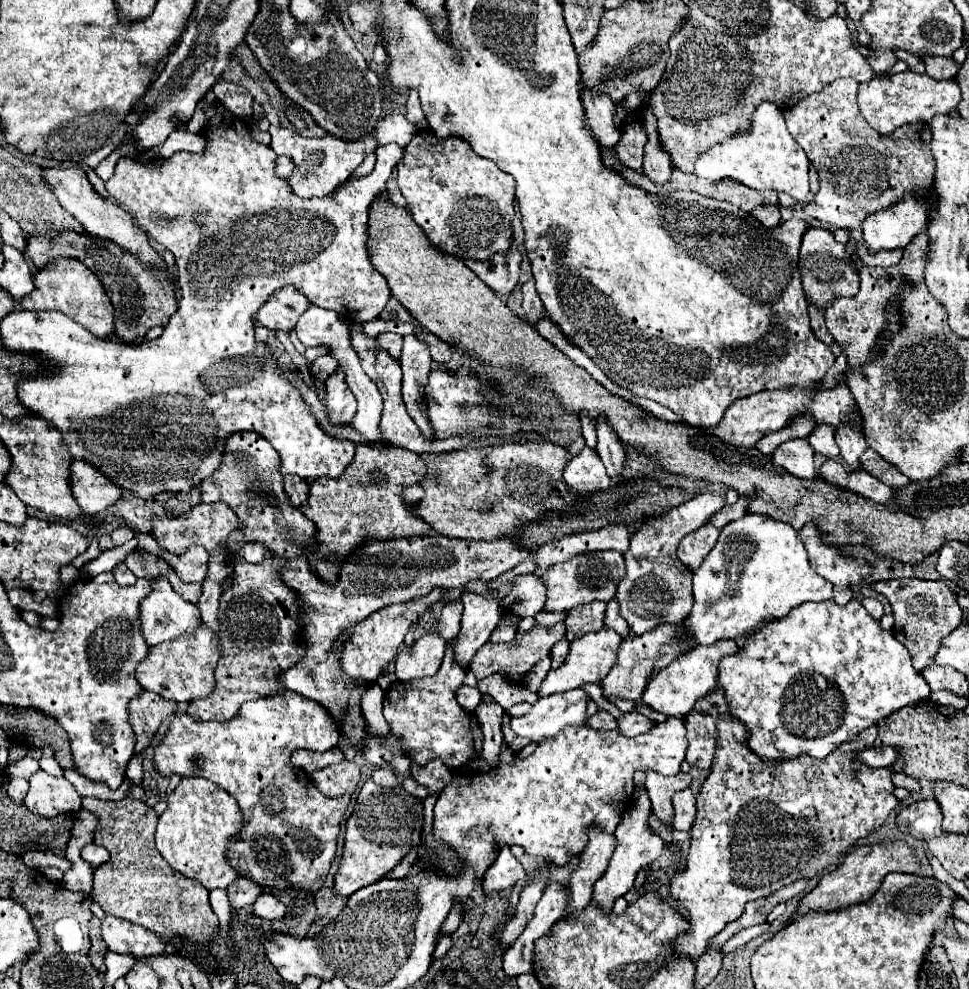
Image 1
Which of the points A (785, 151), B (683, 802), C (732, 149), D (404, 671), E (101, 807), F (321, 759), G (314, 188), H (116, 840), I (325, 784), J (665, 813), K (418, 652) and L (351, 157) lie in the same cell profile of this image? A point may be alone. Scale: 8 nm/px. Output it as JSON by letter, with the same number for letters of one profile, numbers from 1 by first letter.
{"A":1,"B":2,"C":1,"D":3,"E":4,"F":5,"G":6,"H":4,"I":7,"J":8,"K":3,"L":6}

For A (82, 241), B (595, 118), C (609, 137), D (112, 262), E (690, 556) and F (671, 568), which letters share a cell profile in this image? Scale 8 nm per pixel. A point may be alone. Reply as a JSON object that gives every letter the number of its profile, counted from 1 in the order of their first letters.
{"A":1,"B":2,"C":2,"D":1,"E":3,"F":4}

